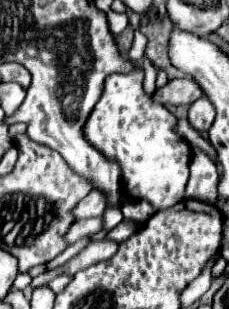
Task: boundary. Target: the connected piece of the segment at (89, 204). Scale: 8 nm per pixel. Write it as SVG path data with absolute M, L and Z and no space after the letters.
M92 189L72 211L76 219L88 219L88 217L102 217L108 207L108 195L100 189Z

